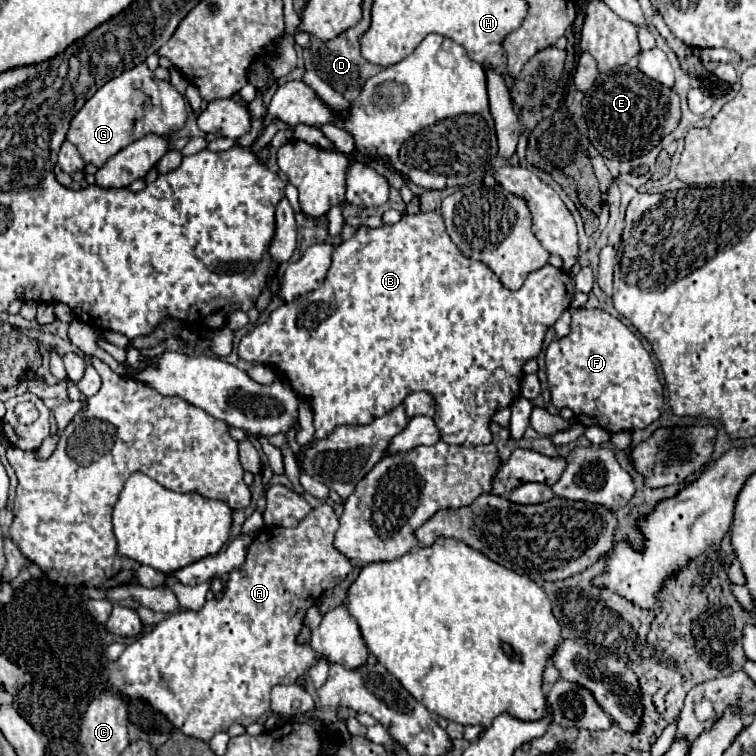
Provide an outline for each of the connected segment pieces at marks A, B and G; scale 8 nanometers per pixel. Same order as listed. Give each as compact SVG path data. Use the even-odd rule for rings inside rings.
M322 504L314 510L308 512L308 516L296 526L296 528L274 528L274 526L266 526L262 528L256 538L252 540L252 544L248 546L248 552L246 552L246 560L240 568L232 570L230 572L230 578L228 578L228 584L226 584L226 592L220 600L216 600L216 604L204 604L198 612L194 610L180 610L168 618L164 618L160 624L154 626L152 632L146 632L142 634L138 640L134 640L132 644L128 644L124 648L124 652L120 654L118 660L114 662L108 662L102 670L102 678L110 684L110 690L112 692L118 692L122 696L128 696L128 698L140 698L140 700L146 700L154 710L162 712L182 734L186 736L192 736L192 738L198 738L198 740L204 740L208 742L216 732L226 732L232 724L240 724L240 726L248 726L252 722L256 722L258 718L266 716L270 712L270 690L278 684L294 684L316 660L320 660L314 650L310 646L298 646L296 644L296 636L304 624L304 614L306 610L316 604L316 600L322 596L324 590L336 586L338 582L342 582L346 578L346 574L352 570L350 562L346 556L342 556L336 548L334 548L334 534L338 530L338 518L334 514L334 510L328 506L328 504Z
M436 212L420 214L420 224L412 224L412 226L404 226L404 228L374 228L374 230L372 228L358 228L356 236L352 240L348 240L348 242L342 242L334 250L332 258L334 258L332 266L330 266L330 270L326 274L326 280L322 282L320 288L300 296L296 302L282 304L280 308L276 308L270 314L270 318L262 326L256 326L252 332L248 332L242 338L240 348L238 348L240 358L250 360L250 362L260 362L260 364L266 364L266 366L274 366L282 374L282 378L286 382L290 382L290 386L302 398L310 398L310 406L314 410L314 428L316 428L314 440L328 436L334 430L334 426L338 426L338 424L368 424L374 418L378 418L378 416L390 412L392 408L396 408L398 404L402 404L402 400L408 394L424 390L436 402L434 422L436 422L436 426L440 430L440 438L444 442L460 444L460 446L490 444L492 442L490 422L492 422L494 412L498 412L500 408L510 406L520 396L522 366L530 358L536 358L540 354L544 334L546 334L548 326L552 326L572 302L572 296L568 294L568 288L566 288L566 284L570 284L570 276L564 270L546 264L544 268L538 268L536 272L530 272L524 286L518 292L512 292L512 290L502 286L502 282L496 278L496 274L486 264L470 260L470 258L460 254L456 244L446 234L442 216L436 214Z
M142 62L132 70L106 82L72 118L66 140L72 142L86 162L102 168L110 156L128 144L144 138L146 134L170 136L184 128L188 120L186 100L166 80L156 80L148 66Z

